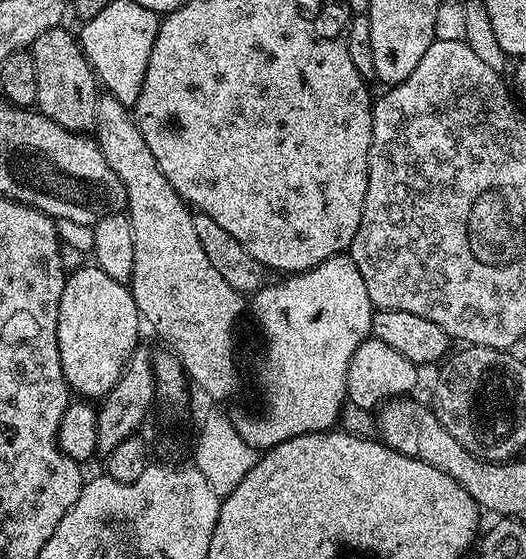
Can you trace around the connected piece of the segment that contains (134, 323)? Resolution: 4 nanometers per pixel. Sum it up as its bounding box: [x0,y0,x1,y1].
[57,266,141,398]

